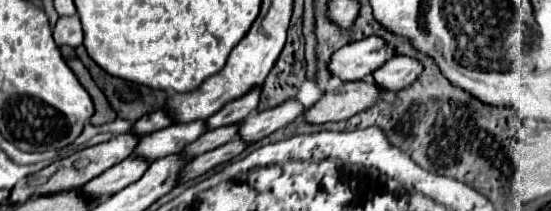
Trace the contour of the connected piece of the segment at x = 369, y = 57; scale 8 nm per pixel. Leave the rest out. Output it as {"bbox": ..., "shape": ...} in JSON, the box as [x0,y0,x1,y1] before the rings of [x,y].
{"bbox":[330,36,394,80],"shape":[[[366,36],[334,52],[330,72],[342,80],[364,80],[394,56],[394,48],[380,36]]]}

